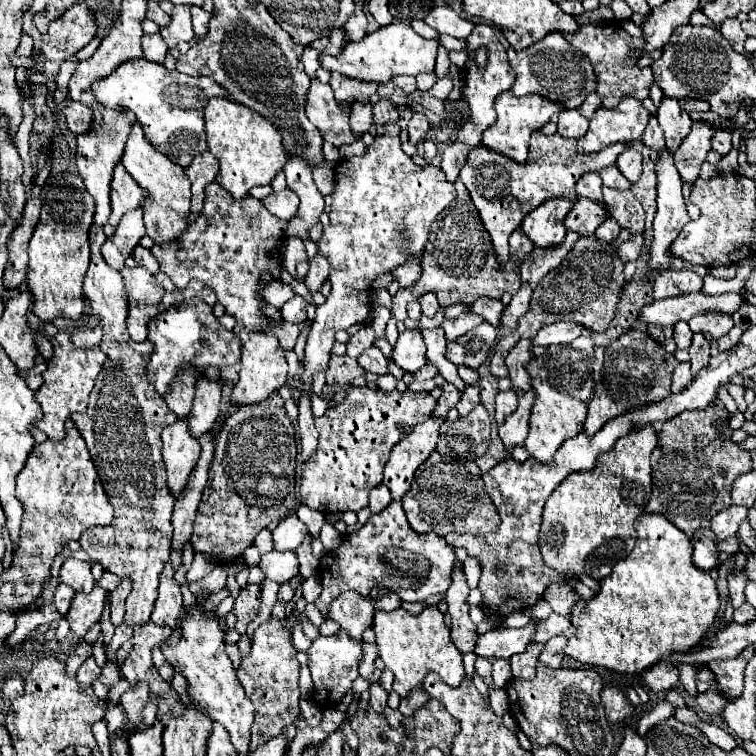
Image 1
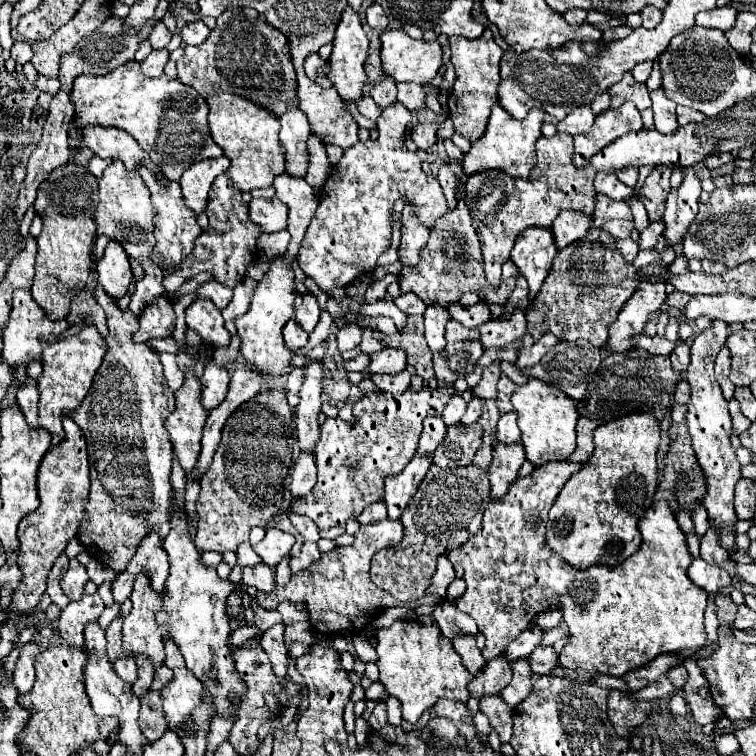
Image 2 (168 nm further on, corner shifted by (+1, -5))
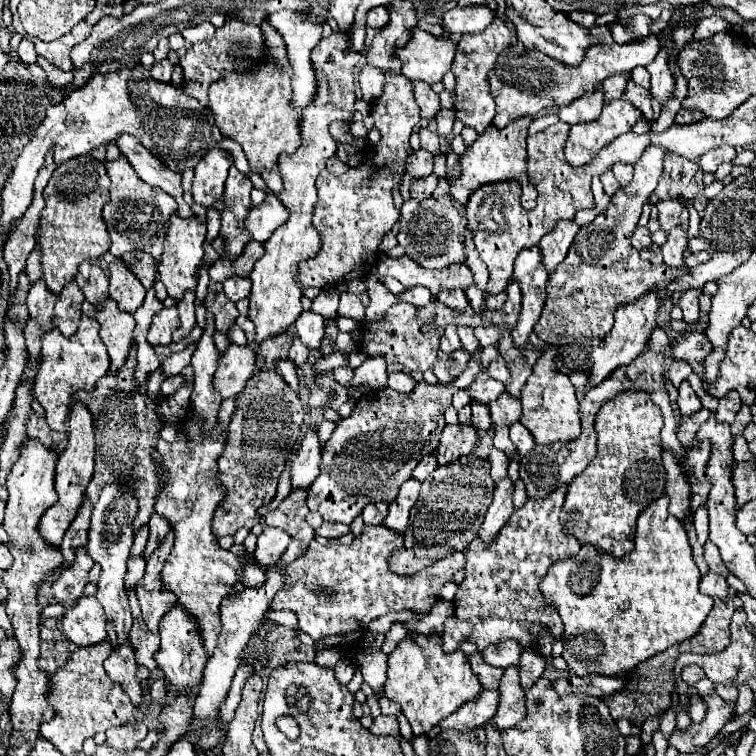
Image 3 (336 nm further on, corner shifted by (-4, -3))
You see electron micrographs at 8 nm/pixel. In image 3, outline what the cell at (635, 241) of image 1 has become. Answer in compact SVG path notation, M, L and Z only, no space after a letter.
M679 200L659 202L657 210L659 210L659 226L663 232L669 232L673 226L679 226L681 222L689 222L689 214Z

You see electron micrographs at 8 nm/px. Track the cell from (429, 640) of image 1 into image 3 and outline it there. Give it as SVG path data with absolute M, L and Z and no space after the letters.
M415 632L397 644L397 648L389 654L387 680L383 688L389 700L401 704L415 736L427 734L435 724L453 714L465 702L477 698L481 692L481 684L473 674L465 652L443 652L441 636L437 632L429 632L427 636Z

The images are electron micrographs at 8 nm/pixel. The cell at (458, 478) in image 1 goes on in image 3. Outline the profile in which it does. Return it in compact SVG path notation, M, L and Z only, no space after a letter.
M469 454L461 462L439 466L421 486L405 530L405 544L389 558L389 570L399 576L413 576L451 552L463 552L477 536L483 516L491 504L495 482L489 474L489 460Z

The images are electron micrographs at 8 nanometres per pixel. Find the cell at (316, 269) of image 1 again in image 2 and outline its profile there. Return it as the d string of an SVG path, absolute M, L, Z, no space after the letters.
M304 294L302 298L302 306L296 310L296 316L294 320L300 324L300 328L304 328L304 332L312 332L318 324L318 316L320 316L320 308L318 308L318 302L316 302L316 296L314 294Z

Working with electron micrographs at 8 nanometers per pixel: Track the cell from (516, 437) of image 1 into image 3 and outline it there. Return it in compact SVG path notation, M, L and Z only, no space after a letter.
M501 478L495 484L495 496L493 502L485 514L485 520L481 524L479 536L485 544L493 542L493 538L499 534L501 526L505 526L505 522L509 520L509 514L513 514L513 492L515 492L515 484L511 482L511 478Z

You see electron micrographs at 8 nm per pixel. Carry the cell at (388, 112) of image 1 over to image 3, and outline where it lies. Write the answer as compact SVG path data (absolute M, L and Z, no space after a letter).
M393 2L389 12L391 20L375 36L367 52L367 62L379 68L383 74L401 74L401 62L399 58L393 58L393 48L403 46L409 40L409 32L417 26L417 16L407 2Z

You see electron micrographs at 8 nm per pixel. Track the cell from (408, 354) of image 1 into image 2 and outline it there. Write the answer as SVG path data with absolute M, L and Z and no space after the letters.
M384 348L370 354L370 364L366 368L368 374L398 374L402 370L406 370L406 352L398 348Z

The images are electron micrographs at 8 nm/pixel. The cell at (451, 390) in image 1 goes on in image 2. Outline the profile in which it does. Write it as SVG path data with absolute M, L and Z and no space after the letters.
M430 418L424 420L424 432L418 444L418 454L420 456L428 456L434 454L434 450L438 448L438 444L446 438L446 426L440 418Z

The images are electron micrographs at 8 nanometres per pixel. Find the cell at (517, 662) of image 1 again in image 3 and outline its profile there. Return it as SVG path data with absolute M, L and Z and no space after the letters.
M509 666L505 670L499 692L501 692L501 702L497 714L493 716L493 724L499 730L507 730L513 728L527 714L525 690L519 684L519 666Z

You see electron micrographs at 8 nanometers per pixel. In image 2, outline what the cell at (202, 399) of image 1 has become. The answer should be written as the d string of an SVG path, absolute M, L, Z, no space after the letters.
M214 362L206 364L202 374L202 406L206 410L216 408L224 398L230 384L230 372Z

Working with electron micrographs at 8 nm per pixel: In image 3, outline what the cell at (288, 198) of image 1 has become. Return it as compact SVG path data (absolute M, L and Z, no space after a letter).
M267 194L267 198L259 206L253 206L249 210L245 218L245 228L251 232L253 240L265 242L277 226L287 222L287 218L289 210L285 208L285 204L275 194Z

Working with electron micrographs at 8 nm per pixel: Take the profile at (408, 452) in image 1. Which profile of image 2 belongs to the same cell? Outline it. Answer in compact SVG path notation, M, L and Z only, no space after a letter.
M414 456L410 460L410 464L404 468L404 472L386 478L384 504L388 508L388 518L390 520L400 520L402 510L406 508L410 498L416 494L416 488L424 480L430 464L432 464L432 458Z

